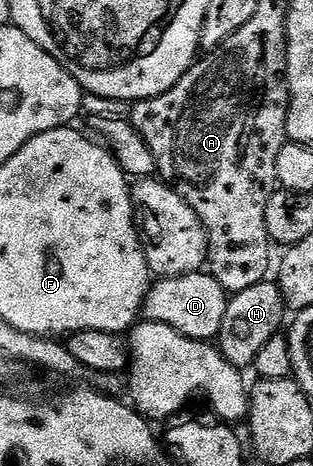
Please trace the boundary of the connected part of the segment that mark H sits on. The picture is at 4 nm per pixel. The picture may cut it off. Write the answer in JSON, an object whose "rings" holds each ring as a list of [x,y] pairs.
{"rings":[[[262,282],[255,286],[247,286],[247,290],[236,292],[230,297],[227,313],[223,316],[223,326],[217,339],[217,347],[221,356],[229,361],[234,368],[252,369],[255,354],[272,336],[282,331],[287,320],[285,299],[280,288],[273,282]]]}

